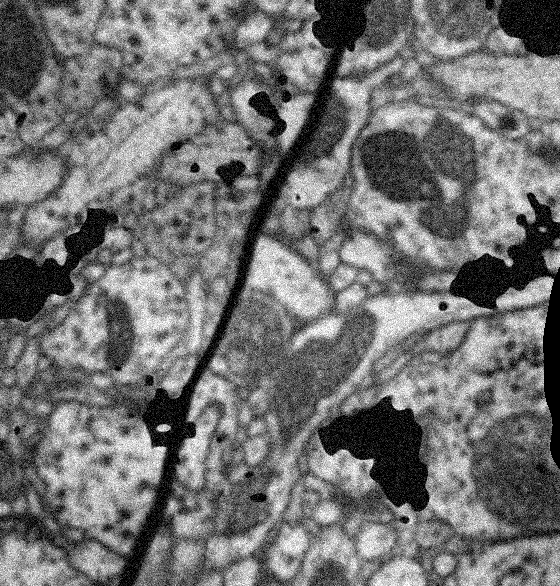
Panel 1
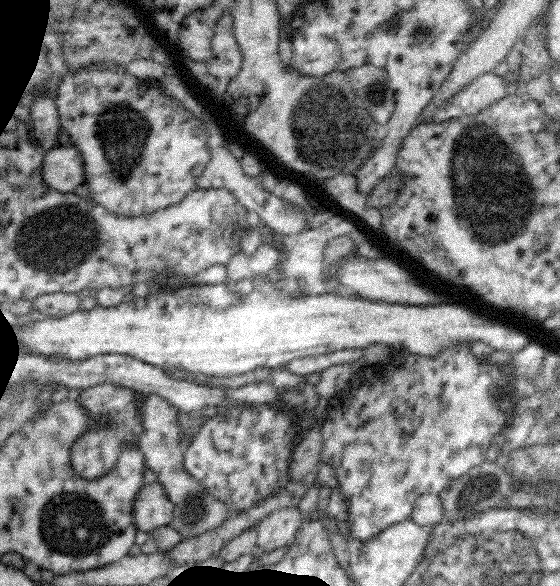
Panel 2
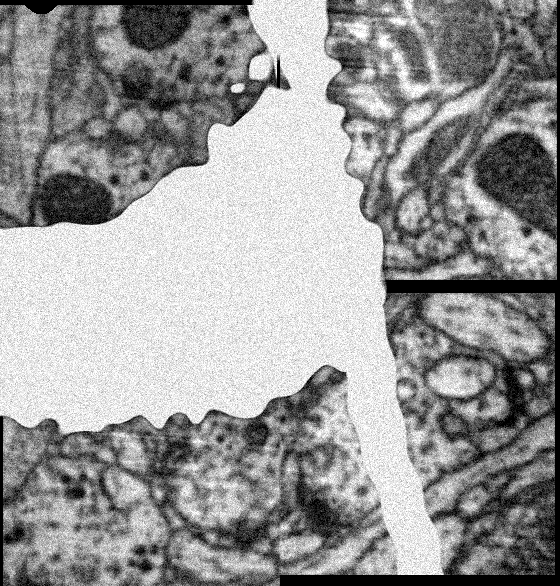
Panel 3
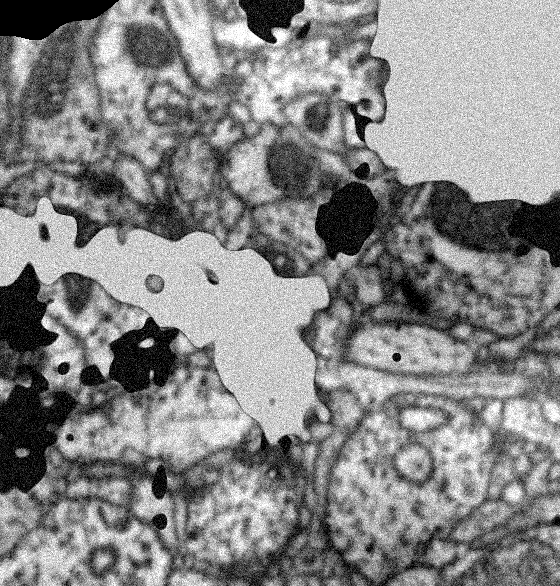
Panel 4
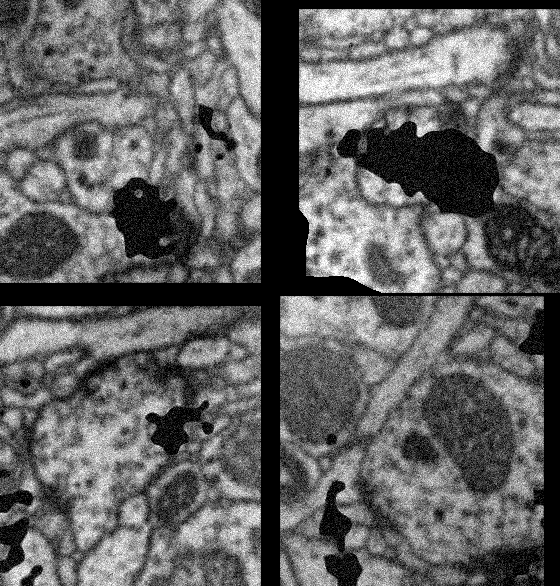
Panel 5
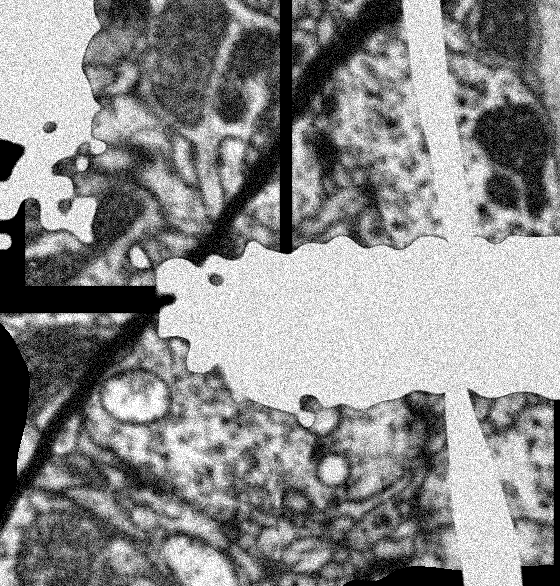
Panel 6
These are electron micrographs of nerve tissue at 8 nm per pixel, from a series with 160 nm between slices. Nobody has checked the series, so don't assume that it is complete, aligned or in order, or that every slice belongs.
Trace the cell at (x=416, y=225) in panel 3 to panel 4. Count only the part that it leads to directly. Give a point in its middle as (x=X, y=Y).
(x=368, y=293)

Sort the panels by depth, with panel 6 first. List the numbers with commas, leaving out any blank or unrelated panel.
6, 3, 4, 2, 5, 1

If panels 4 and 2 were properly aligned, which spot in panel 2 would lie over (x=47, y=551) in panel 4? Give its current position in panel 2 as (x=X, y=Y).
(x=44, y=442)

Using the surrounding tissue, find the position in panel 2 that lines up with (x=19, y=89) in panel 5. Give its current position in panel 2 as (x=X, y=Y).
(x=64, y=74)

